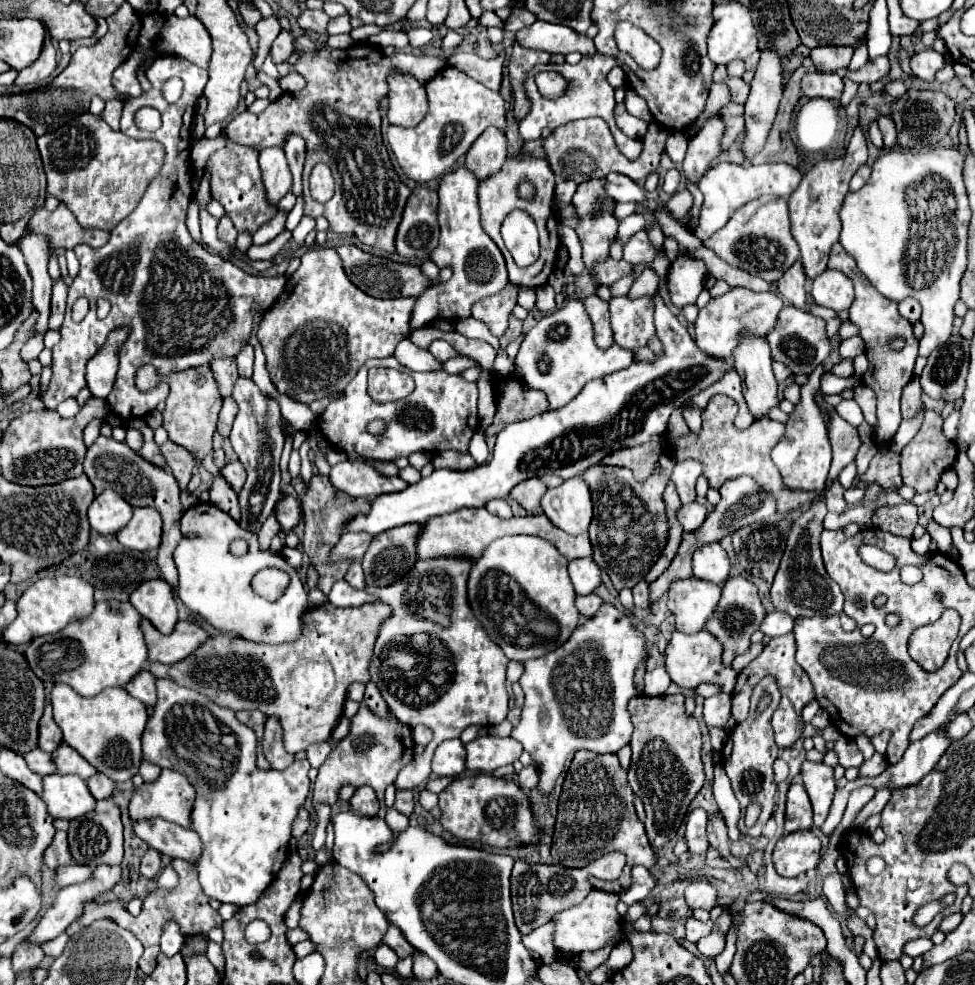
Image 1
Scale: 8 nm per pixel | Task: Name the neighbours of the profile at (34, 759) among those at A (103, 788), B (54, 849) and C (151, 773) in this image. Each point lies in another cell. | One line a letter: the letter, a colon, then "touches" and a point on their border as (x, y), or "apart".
A: apart
B: apart
C: apart

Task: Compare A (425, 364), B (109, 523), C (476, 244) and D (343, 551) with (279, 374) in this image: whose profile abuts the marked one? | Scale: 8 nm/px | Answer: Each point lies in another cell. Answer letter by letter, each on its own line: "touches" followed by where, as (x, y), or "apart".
A: touches (398, 343)
B: apart
C: touches (412, 312)
D: apart

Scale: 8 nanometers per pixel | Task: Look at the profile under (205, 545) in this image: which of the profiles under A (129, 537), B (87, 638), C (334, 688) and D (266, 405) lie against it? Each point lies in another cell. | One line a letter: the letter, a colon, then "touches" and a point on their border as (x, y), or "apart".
A: apart
B: apart
C: touches (269, 643)
D: touches (245, 529)

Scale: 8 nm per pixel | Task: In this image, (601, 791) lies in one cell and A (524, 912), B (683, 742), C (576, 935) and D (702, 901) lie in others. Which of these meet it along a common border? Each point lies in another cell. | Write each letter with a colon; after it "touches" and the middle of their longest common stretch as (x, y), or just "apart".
A: touches (570, 867)
B: touches (648, 836)
C: touches (607, 891)
D: apart

